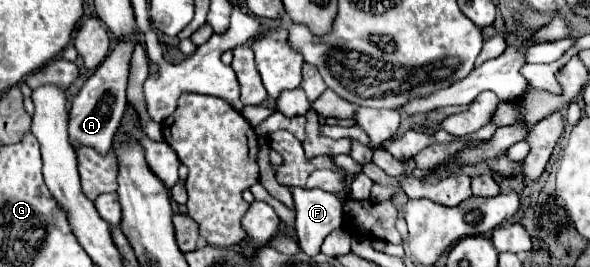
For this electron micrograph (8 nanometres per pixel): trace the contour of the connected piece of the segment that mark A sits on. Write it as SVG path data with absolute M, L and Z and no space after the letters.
M136 36L122 38L114 50L104 58L104 62L96 68L96 72L82 86L80 94L74 98L68 120L68 134L74 146L92 146L100 154L108 154L112 148L112 138L120 126L120 120L126 110L126 84L128 84L128 68L130 56L136 44Z

